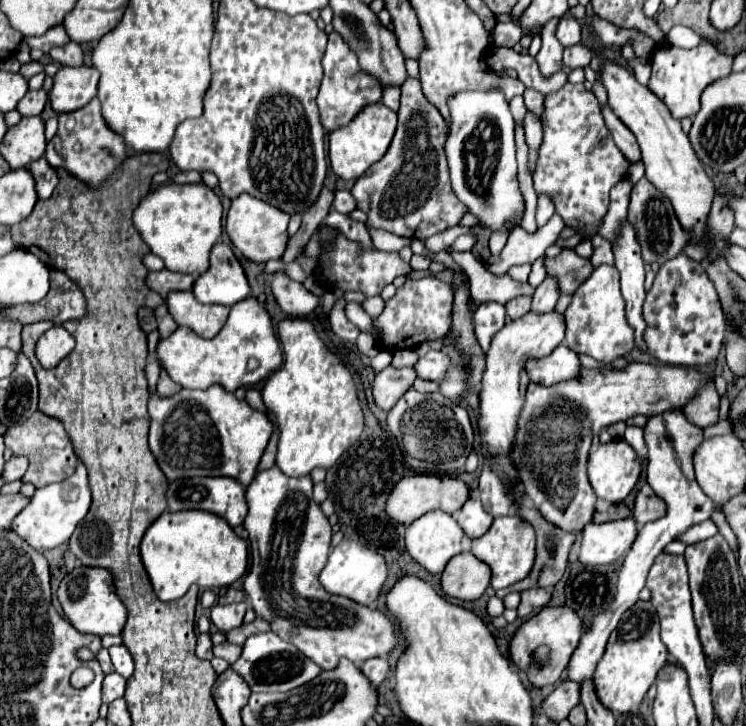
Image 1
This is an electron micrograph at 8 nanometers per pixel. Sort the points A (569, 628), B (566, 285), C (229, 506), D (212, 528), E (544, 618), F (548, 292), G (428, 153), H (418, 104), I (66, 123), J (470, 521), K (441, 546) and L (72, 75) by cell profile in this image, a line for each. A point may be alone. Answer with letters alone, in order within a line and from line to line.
A E
B
C
D
F
G H
I
J
K
L

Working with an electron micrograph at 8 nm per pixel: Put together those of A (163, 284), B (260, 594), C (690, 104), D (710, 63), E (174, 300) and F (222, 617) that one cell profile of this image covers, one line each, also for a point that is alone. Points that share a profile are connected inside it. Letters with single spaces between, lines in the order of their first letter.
A
B
C D
E
F

